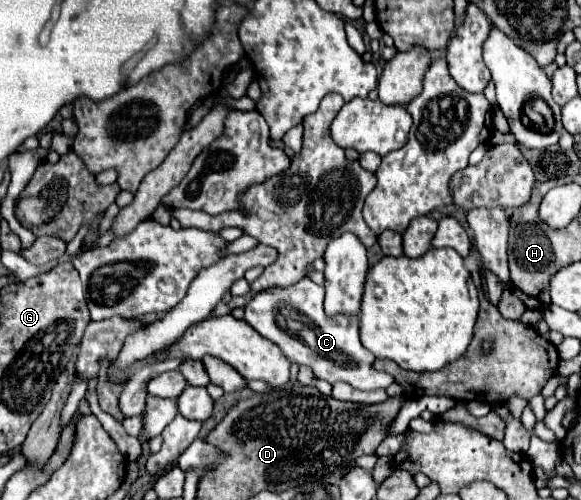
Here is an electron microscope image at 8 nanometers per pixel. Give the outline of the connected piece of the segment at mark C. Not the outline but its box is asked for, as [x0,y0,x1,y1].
[245,265,393,389]

